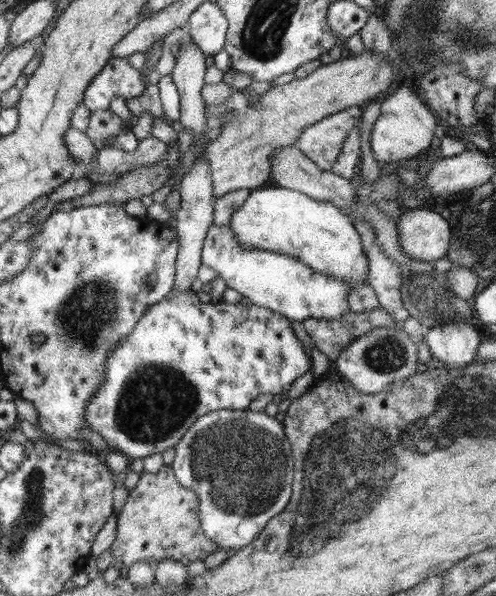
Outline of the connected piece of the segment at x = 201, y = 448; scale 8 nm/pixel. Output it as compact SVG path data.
M219 409L208 412L200 416L187 429L187 432L181 437L181 440L174 446L175 458L170 464L170 467L175 473L176 479L185 487L193 490L199 497L201 504L198 506L199 528L204 532L207 538L210 538L220 548L235 552L257 538L257 535L265 528L265 525L274 516L285 510L289 498L291 498L291 478L293 478L294 456L291 456L290 442L286 437L284 425L282 425L275 417L271 417L265 411L253 411L245 409L244 411L227 411Z

